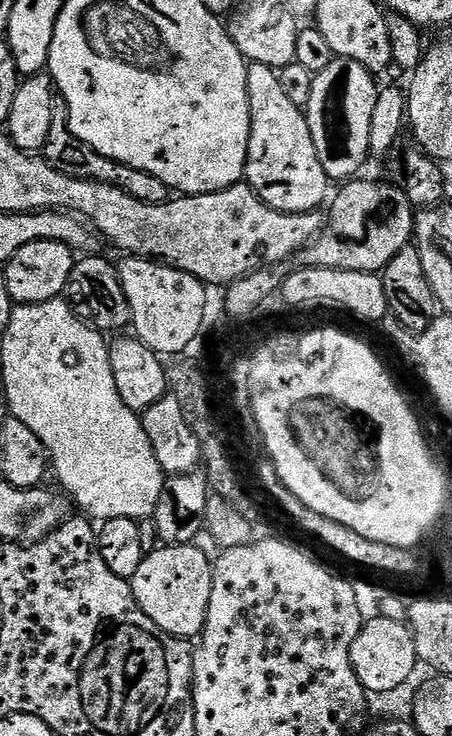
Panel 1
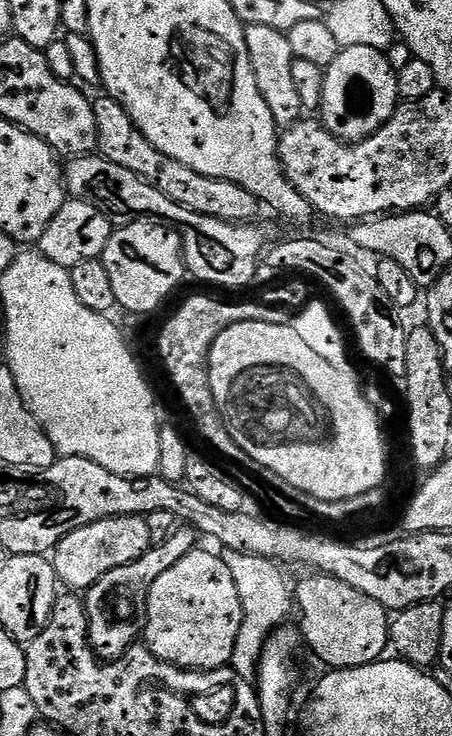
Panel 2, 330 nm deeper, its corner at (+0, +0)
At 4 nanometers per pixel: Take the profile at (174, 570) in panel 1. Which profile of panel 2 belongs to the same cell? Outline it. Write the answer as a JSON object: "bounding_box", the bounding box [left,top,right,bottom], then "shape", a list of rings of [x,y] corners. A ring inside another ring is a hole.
{"bounding_box":[142,550,242,672],"shape":[[[197,550],[174,562],[174,566],[150,586],[142,636],[146,647],[159,660],[178,668],[209,672],[229,667],[242,622],[242,599],[229,567],[220,554]]]}

